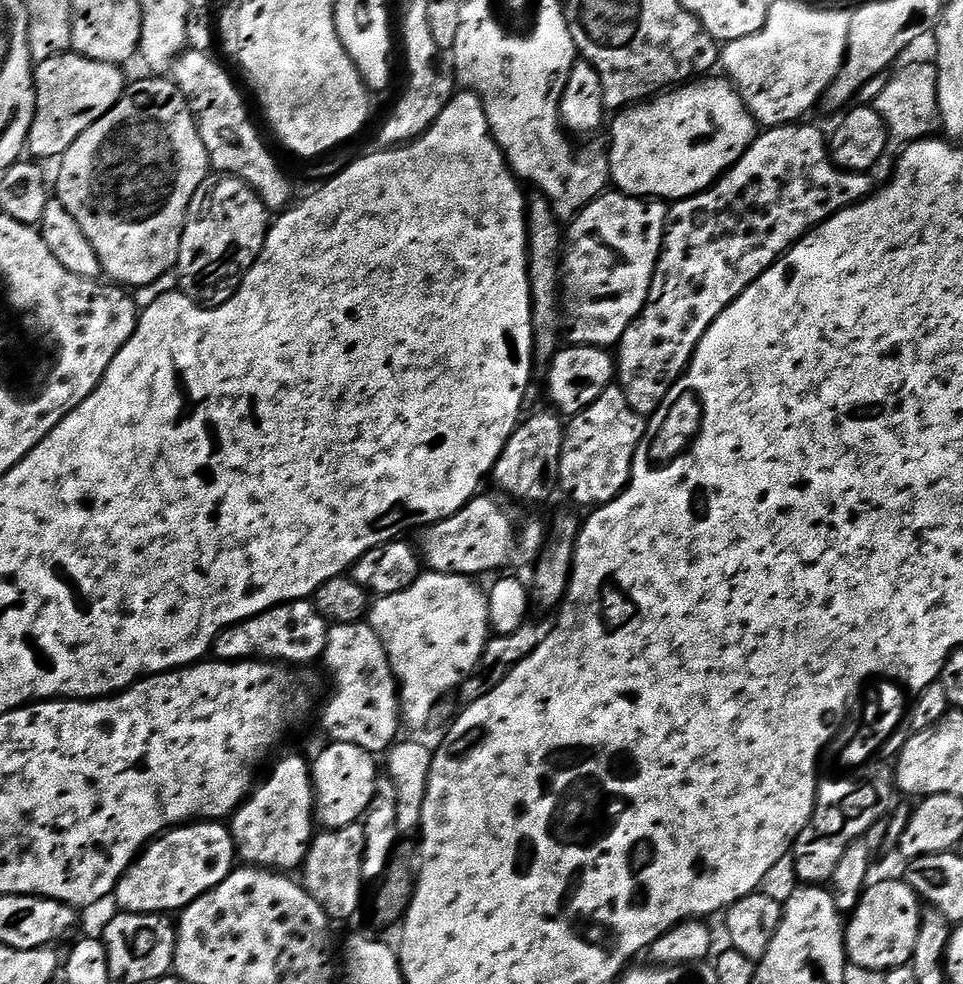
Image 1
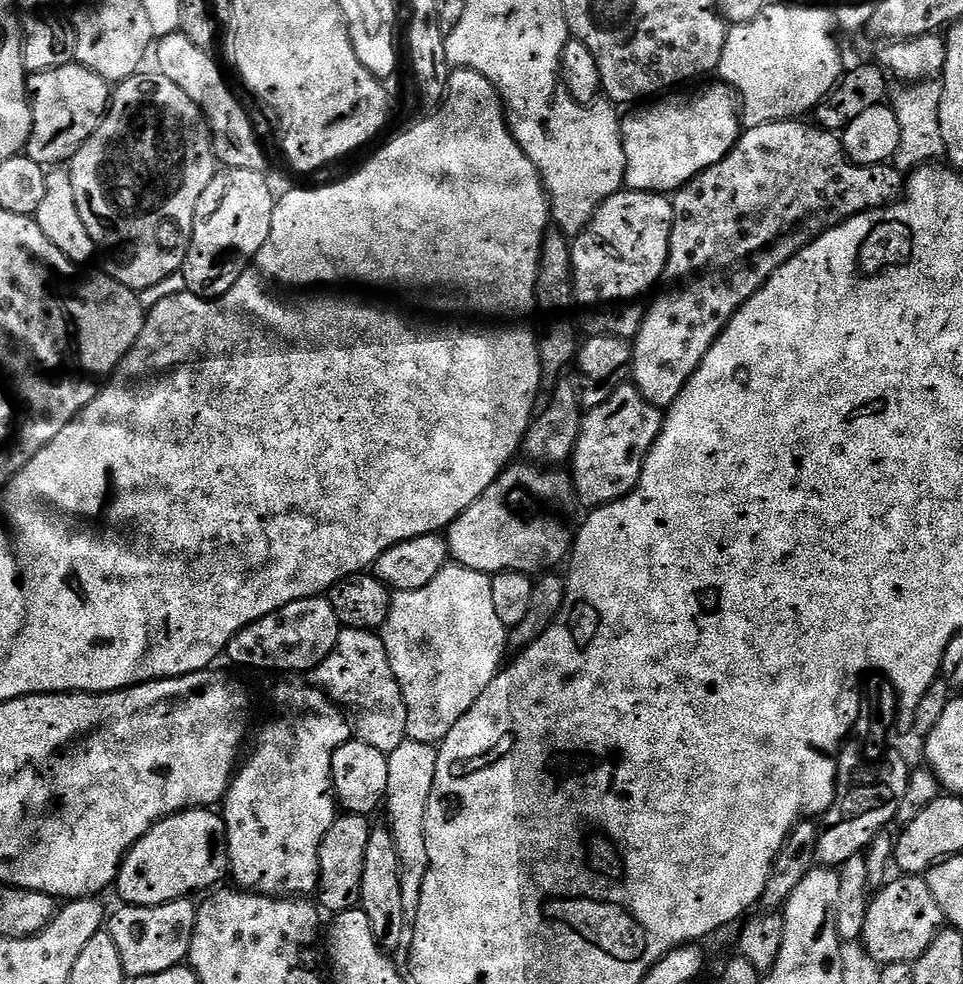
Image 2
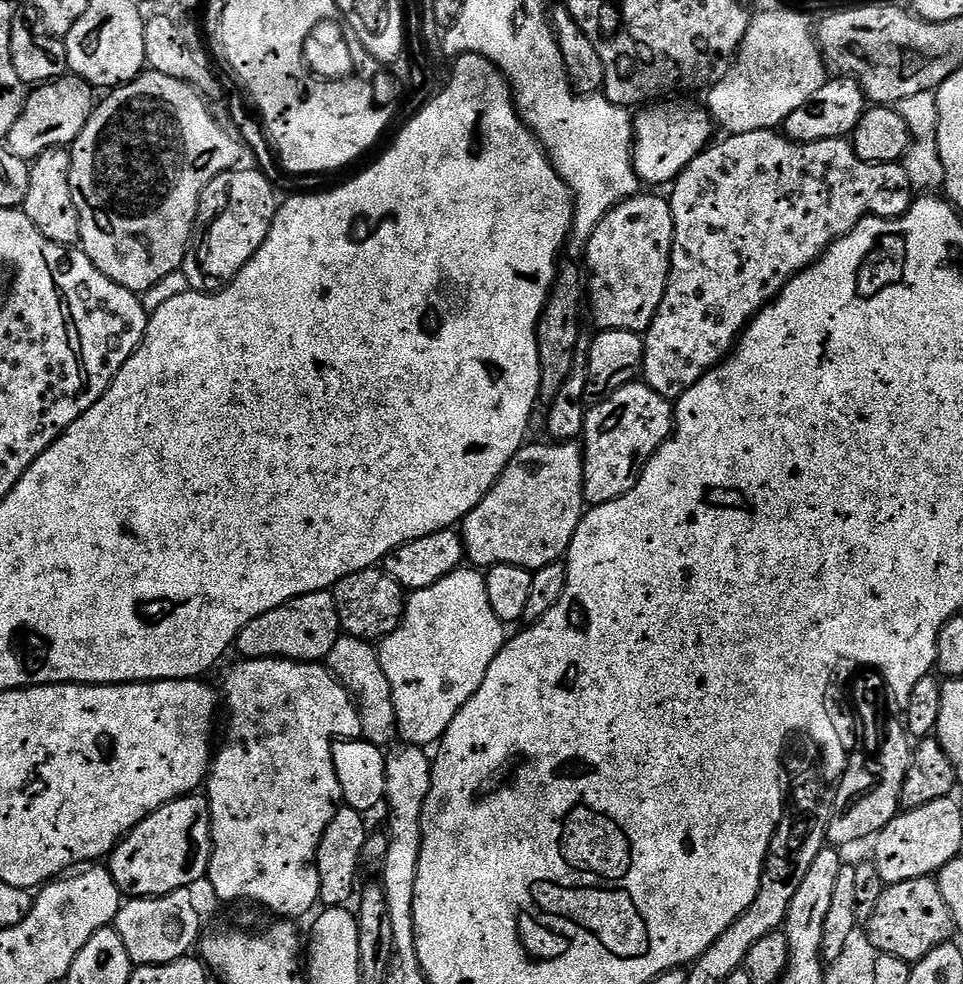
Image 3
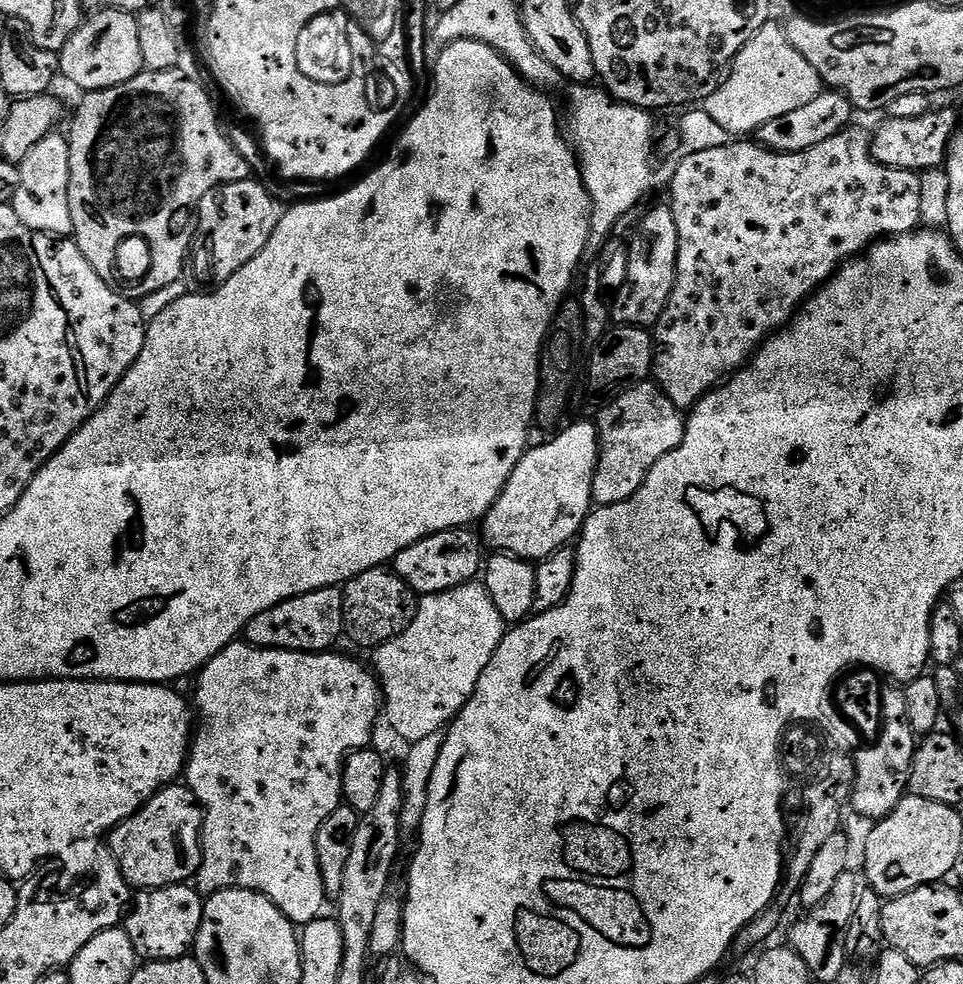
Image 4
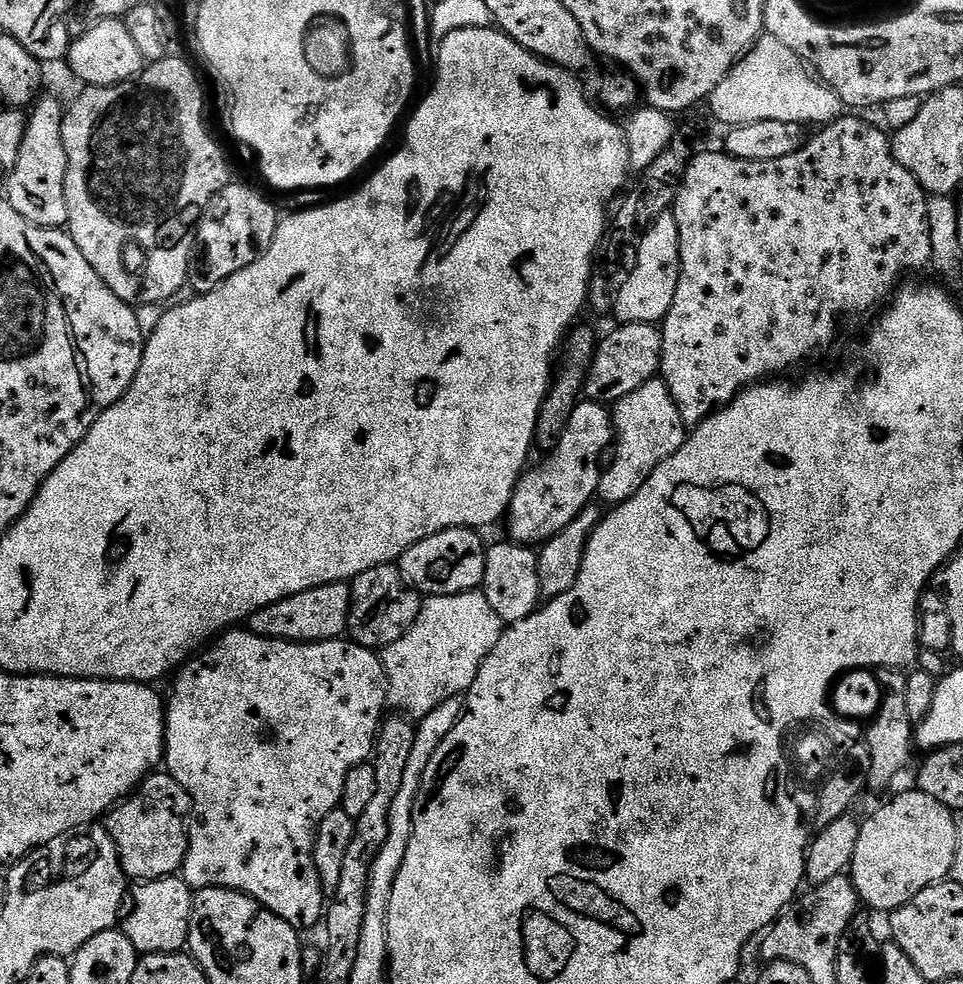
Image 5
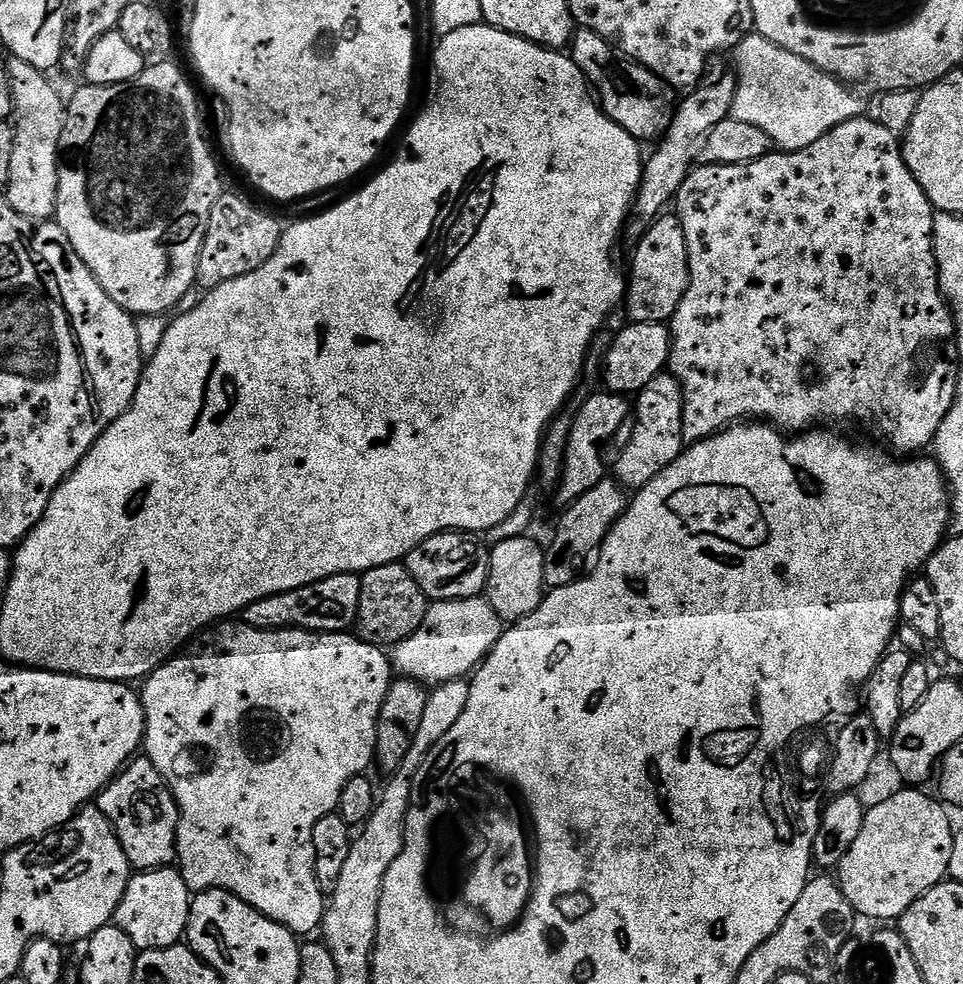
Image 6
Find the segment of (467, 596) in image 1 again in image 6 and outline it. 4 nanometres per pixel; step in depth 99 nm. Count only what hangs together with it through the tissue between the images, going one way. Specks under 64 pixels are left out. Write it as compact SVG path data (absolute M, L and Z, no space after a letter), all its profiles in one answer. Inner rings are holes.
M480 596L469 600L438 600L429 603L426 618L422 618L422 626L418 626L418 630L414 630L414 634L410 634L410 638L406 638L401 644L397 644L391 649L390 659L395 671L401 677L417 680L425 686L459 680L467 677L473 670L479 669L489 652L501 643L505 627L505 621L500 620L495 610L488 605L487 599Z

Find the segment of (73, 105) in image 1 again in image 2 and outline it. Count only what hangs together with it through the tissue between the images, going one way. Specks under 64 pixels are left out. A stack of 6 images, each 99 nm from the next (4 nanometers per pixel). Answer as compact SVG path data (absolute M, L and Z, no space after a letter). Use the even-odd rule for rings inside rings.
M73 62L54 70L31 73L28 94L32 106L32 133L26 154L39 164L60 166L71 161L104 119L110 103L110 84L94 70Z

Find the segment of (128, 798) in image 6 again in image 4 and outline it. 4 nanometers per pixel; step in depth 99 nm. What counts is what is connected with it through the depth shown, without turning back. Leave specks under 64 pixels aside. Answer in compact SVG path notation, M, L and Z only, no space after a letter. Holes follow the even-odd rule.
M183 783L170 784L161 792L154 793L136 815L123 820L110 833L110 847L124 881L136 890L188 884L200 868L200 831L203 825L204 810Z

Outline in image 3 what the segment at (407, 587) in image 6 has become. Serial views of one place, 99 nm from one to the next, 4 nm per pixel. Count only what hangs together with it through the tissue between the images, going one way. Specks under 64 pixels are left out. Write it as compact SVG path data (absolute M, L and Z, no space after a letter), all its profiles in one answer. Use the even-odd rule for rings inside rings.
M383 567L367 568L342 578L336 583L334 595L340 627L354 639L379 642L389 636L404 619L406 589Z

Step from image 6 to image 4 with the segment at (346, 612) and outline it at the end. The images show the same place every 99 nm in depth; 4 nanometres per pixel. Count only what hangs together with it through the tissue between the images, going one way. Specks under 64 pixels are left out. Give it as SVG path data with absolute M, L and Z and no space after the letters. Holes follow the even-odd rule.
M339 587L314 590L265 610L250 622L243 639L255 648L277 648L291 652L327 652L335 649L336 639L344 636L344 594Z

